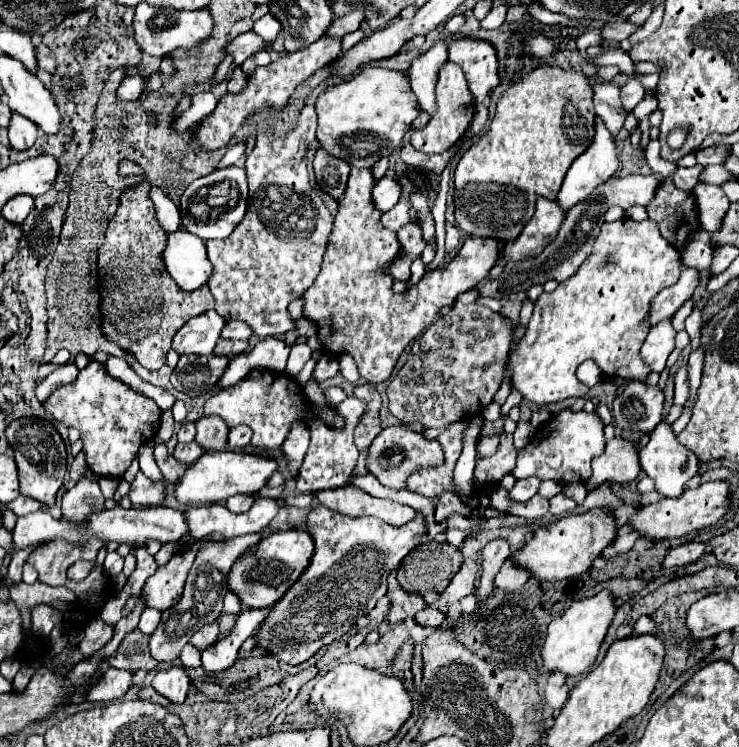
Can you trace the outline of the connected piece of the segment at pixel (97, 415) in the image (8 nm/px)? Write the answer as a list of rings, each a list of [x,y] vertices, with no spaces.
[[[91,361],[81,369],[73,383],[57,387],[43,401],[43,407],[57,421],[81,431],[85,461],[99,477],[123,477],[131,461],[137,457],[137,449],[155,437],[161,421],[161,409],[155,401],[107,375],[99,361]]]

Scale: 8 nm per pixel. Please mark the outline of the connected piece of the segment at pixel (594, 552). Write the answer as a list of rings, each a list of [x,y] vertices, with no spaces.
[[[595,507],[581,515],[565,515],[557,523],[549,523],[535,531],[533,539],[525,543],[525,547],[513,555],[521,567],[529,569],[537,581],[561,581],[569,577],[579,577],[589,571],[593,561],[601,557],[601,553],[615,541],[617,537],[617,519],[611,511]]]

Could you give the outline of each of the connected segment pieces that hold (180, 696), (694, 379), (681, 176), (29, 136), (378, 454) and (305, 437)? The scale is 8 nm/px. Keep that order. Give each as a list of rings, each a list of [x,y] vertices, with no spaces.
[[[175,667],[169,671],[159,671],[153,677],[153,689],[167,697],[171,703],[183,703],[189,691],[189,677],[183,667]]]
[[[699,347],[699,349],[695,349],[691,355],[689,355],[689,363],[687,363],[687,367],[689,367],[689,385],[691,385],[691,395],[693,397],[689,397],[689,401],[687,403],[691,403],[693,399],[697,399],[697,387],[699,387],[699,381],[701,381],[701,369],[703,369],[703,353],[705,353],[705,349],[703,347]]]
[[[695,165],[691,169],[677,169],[677,173],[673,175],[673,181],[683,191],[691,191],[701,181],[701,171],[703,171],[703,165]]]
[[[13,113],[11,117],[11,125],[9,125],[9,147],[13,151],[25,151],[29,147],[33,147],[37,139],[37,125],[31,123],[29,119]]]
[[[397,425],[383,429],[371,443],[367,451],[367,471],[373,473],[381,485],[391,489],[405,489],[405,481],[413,471],[419,471],[423,467],[435,467],[443,463],[443,449],[437,441],[427,441],[421,433]]]
[[[297,421],[291,425],[291,431],[283,443],[283,453],[285,453],[291,473],[299,471],[307,447],[309,447],[309,427],[305,427],[305,423]]]

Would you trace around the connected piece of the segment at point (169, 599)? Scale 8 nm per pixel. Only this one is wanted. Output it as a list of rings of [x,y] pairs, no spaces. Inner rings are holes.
[[[199,543],[175,553],[167,565],[159,567],[157,573],[147,579],[147,583],[143,587],[147,607],[165,611],[181,599],[181,591],[185,587],[187,573],[189,573],[189,569],[195,561],[195,555],[197,555],[195,551],[199,551]]]

